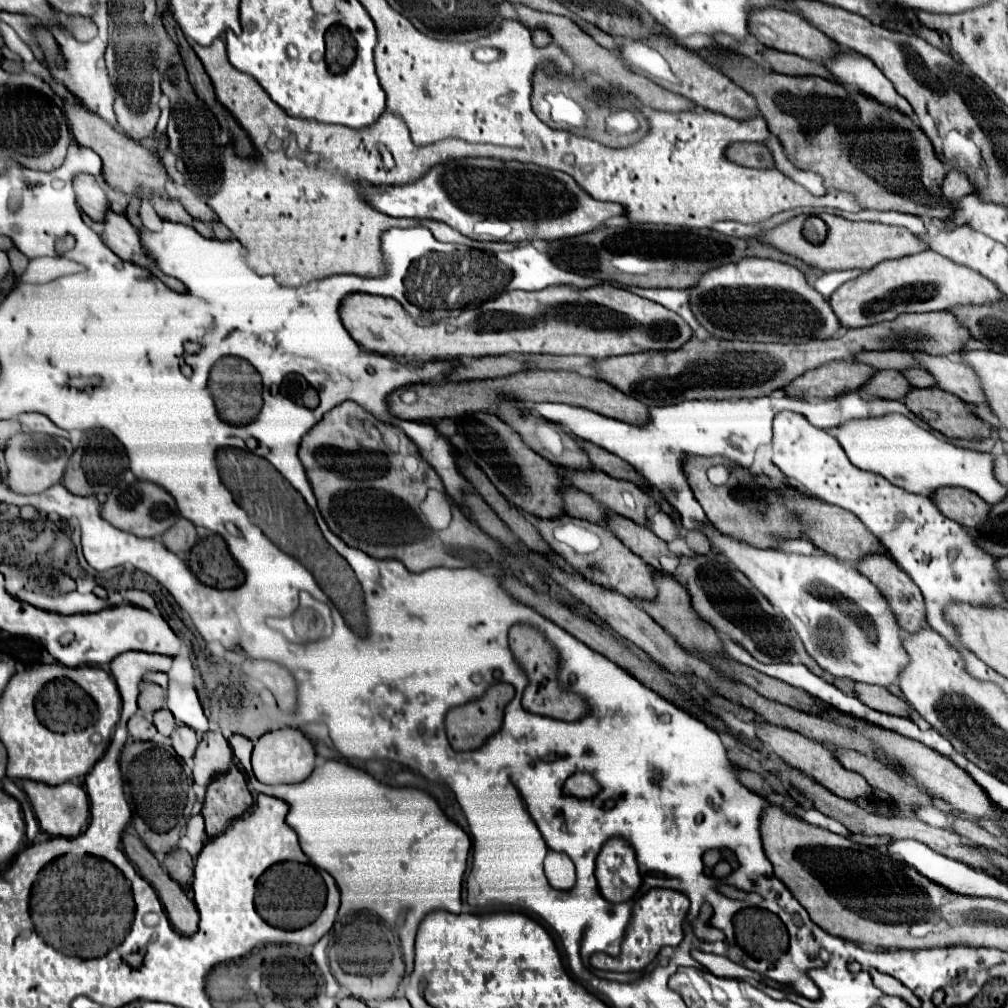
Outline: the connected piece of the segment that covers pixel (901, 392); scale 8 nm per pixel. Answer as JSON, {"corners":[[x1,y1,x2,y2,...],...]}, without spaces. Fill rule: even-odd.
{"corners":[[879,371,875,373,869,383,865,387,861,387,863,391,877,395,881,399,903,399,913,385,905,379,905,375,901,371]]}

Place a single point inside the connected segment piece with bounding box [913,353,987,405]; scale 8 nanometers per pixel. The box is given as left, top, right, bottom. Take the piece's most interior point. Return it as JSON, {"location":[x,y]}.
{"location":[954,376]}

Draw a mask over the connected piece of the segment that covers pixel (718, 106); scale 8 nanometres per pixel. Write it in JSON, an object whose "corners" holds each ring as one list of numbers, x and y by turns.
{"corners":[[653,37,647,41,647,45,653,47,655,51,659,51,665,57,665,61,669,63,671,71,679,77,679,85,675,85,675,89,671,89,671,91,687,97,689,101,693,101,695,105,699,105,703,109,721,111,723,115,731,115,733,119,753,119,759,115,759,107,757,107,755,99,747,91,739,89,739,85,735,85,731,79,727,79,727,75,723,75,721,71,707,65,699,55,687,51,681,45,667,41,665,37]]}

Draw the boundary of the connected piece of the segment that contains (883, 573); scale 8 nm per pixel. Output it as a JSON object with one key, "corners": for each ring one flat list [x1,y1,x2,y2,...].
{"corners":[[869,555,869,557,863,557,859,563,857,563,857,569,869,577,871,583,877,585,877,589,885,595,885,599,889,601,897,621,899,621,899,627,907,633,915,633,919,631,921,627,925,627,925,603,923,603,923,595,921,591,915,587,915,583,907,577,905,571,901,571,901,567,889,559,887,555]]}

